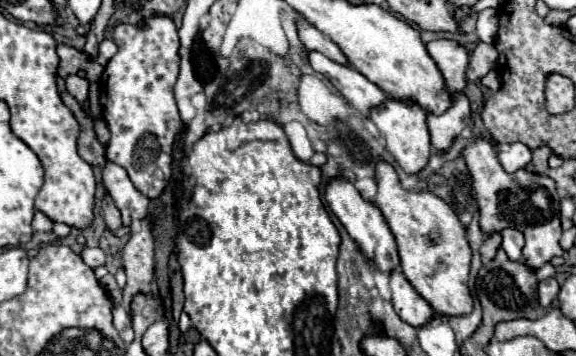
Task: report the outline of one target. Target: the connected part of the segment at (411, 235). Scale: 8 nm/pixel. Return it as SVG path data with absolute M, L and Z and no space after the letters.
M386 161L376 163L376 187L374 203L384 213L396 239L402 273L440 315L452 317L470 313L474 305L468 289L470 245L466 239L466 229L454 209L432 191L404 189L394 167Z

